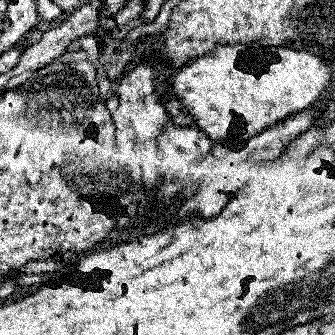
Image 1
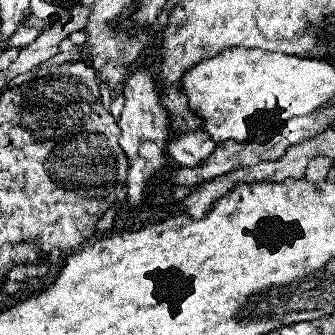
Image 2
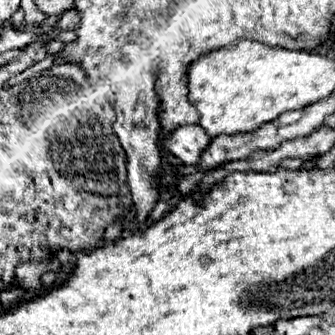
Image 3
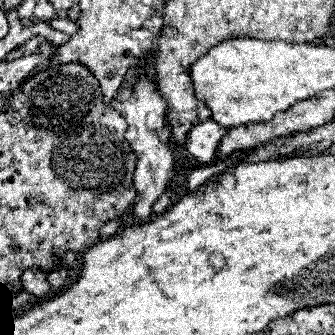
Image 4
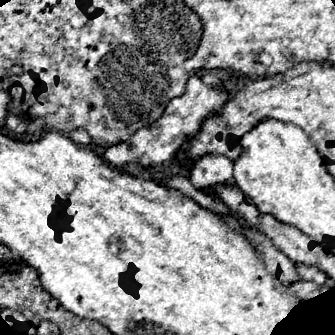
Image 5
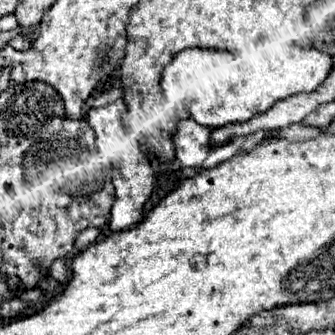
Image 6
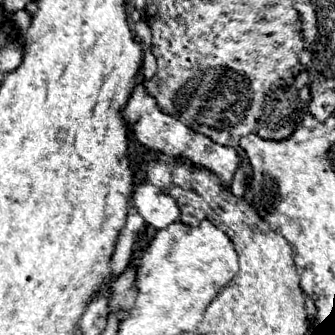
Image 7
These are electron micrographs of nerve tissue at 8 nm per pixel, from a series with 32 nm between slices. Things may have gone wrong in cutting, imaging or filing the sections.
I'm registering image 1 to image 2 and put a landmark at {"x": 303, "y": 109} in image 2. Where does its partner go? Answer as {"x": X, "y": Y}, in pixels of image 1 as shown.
{"x": 304, "y": 101}

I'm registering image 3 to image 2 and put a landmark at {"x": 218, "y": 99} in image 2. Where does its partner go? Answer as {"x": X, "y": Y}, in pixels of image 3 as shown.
{"x": 216, "y": 94}

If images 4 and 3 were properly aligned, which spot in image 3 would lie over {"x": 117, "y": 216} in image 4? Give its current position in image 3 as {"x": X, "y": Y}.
{"x": 117, "y": 225}

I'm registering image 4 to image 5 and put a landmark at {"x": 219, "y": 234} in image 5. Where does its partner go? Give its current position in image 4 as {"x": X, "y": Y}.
{"x": 264, "y": 168}

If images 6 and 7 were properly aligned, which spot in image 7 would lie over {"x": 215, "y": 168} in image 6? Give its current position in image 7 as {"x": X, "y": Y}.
{"x": 124, "y": 205}

